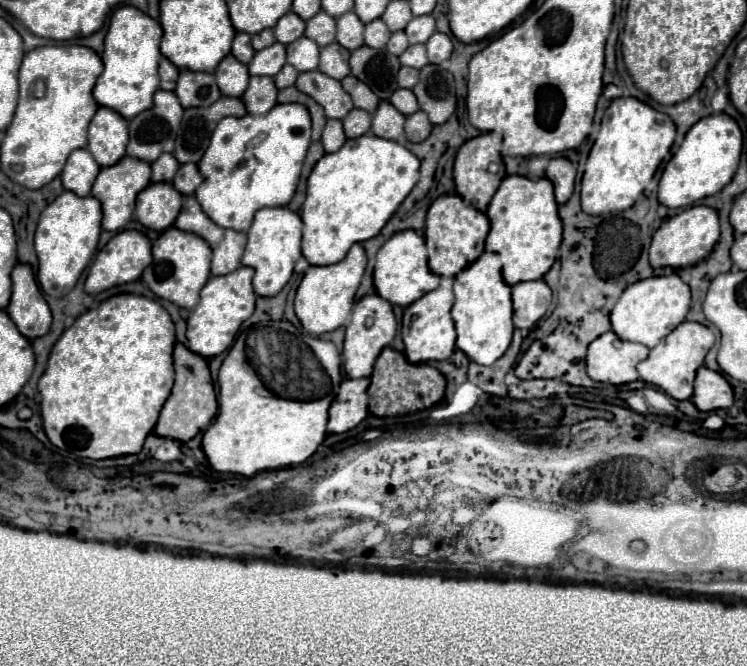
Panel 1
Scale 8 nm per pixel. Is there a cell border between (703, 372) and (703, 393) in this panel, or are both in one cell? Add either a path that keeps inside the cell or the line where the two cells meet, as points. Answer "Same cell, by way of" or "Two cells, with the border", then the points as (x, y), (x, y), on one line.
Same cell, by way of (700, 383)

